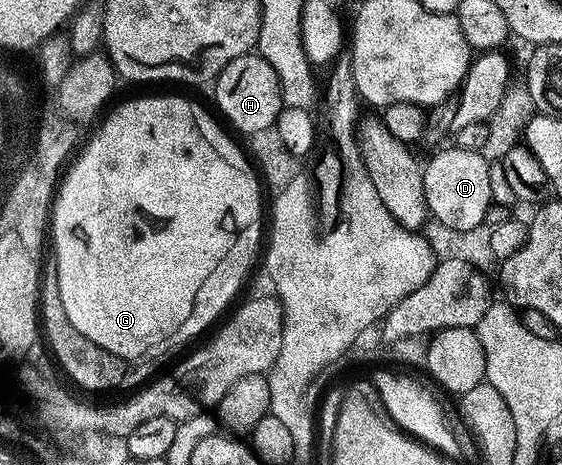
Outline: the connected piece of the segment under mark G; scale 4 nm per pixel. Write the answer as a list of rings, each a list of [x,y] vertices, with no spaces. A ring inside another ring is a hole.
[[[138,96],[135,100],[126,100],[107,114],[106,121],[98,128],[98,133],[87,142],[86,149],[71,166],[70,173],[66,172],[61,177],[60,187],[53,198],[52,258],[58,264],[58,285],[60,298],[64,302],[64,314],[68,314],[68,322],[72,322],[72,326],[76,326],[80,334],[90,338],[96,346],[111,351],[127,362],[137,361],[143,348],[149,347],[150,343],[157,343],[167,332],[174,331],[174,328],[182,323],[183,317],[186,317],[190,310],[191,297],[194,297],[195,289],[218,259],[221,259],[230,243],[233,243],[237,228],[245,227],[245,224],[253,220],[254,215],[263,211],[264,188],[260,183],[259,173],[234,172],[230,164],[222,164],[222,160],[242,160],[247,157],[247,153],[238,148],[237,142],[233,140],[235,137],[217,119],[215,120],[196,101],[189,100],[186,96]]]

